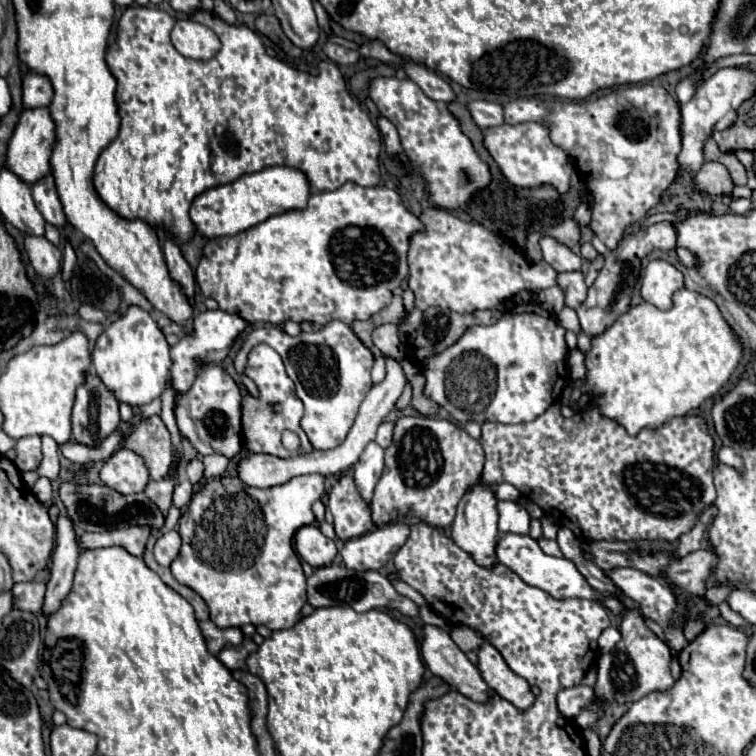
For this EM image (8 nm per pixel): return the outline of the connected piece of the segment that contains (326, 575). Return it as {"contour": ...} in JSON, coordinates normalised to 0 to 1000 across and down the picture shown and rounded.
{"contour":[[[427,749],[406,765],[406,796],[414,804],[425,802],[464,802],[470,810],[483,810],[488,804],[525,804],[536,815],[554,815],[554,804],[546,794],[525,786],[517,770],[501,757],[467,757],[456,749]]]}

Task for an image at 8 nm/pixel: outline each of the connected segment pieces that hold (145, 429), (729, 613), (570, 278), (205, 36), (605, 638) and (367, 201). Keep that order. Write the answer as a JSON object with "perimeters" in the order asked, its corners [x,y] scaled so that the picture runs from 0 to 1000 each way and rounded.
{"perimeters":[[[[210,550],[187,556],[187,561],[179,563],[171,577],[165,577],[163,590],[176,593],[176,598],[189,603],[202,635],[213,635],[221,630],[229,611],[229,590],[224,569]]],[[[954,796],[951,799],[951,807],[954,807],[954,815],[964,823],[964,825],[970,825],[970,828],[985,828],[985,820],[975,812],[975,810],[970,810],[964,802],[962,802],[962,796]]],[[[769,360],[739,362],[737,365],[737,376],[747,386],[747,402],[753,407],[763,407],[763,405],[771,402],[774,392],[776,392],[776,378],[774,378],[774,370],[771,370]]],[[[234,29],[226,42],[226,56],[234,69],[261,79],[276,79],[292,63],[292,56],[282,40],[263,29]]],[[[806,828],[806,831],[792,841],[792,857],[795,857],[795,862],[798,862],[798,865],[808,862],[811,854],[813,854],[819,847],[821,847],[819,833],[816,833],[813,828]]],[[[459,241],[440,254],[414,254],[403,278],[366,283],[311,312],[274,317],[258,354],[258,370],[269,392],[282,394],[295,413],[313,415],[329,429],[372,429],[380,423],[409,423],[425,431],[438,423],[464,429],[470,423],[488,423],[496,413],[517,402],[520,384],[541,365],[536,347],[541,317],[560,304],[557,291],[533,272],[522,251],[509,246],[480,249]]]]}

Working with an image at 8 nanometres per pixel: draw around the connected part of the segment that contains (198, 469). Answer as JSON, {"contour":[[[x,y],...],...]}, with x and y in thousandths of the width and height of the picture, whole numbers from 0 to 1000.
{"contour":[[[261,606],[246,614],[245,624],[254,640],[261,640],[270,631],[270,616]]]}

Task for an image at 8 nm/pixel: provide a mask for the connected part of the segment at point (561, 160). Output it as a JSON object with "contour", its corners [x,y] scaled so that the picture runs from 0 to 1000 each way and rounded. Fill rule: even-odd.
{"contour":[[[689,161],[681,167],[665,164],[663,169],[642,169],[642,193],[652,212],[660,217],[665,233],[689,249],[708,249],[716,243],[731,243],[739,254],[753,251],[758,217],[742,196],[726,185],[726,175],[710,161]]]}

